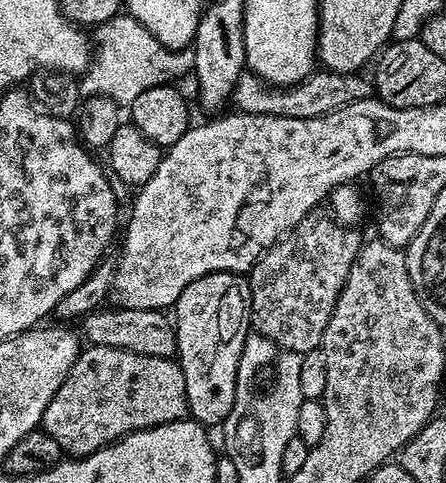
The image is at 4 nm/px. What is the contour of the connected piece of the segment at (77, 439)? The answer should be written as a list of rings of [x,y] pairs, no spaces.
[[[86,345],[71,372],[67,372],[59,392],[51,396],[51,404],[47,404],[41,426],[66,455],[84,456],[119,442],[136,430],[150,430],[152,426],[162,426],[165,422],[180,422],[186,417],[188,409],[183,372],[173,358],[136,354],[114,346]]]

